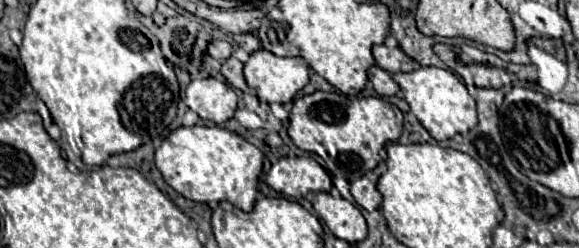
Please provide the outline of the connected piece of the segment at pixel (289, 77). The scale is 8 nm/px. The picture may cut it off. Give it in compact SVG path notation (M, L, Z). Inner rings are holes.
M258 49L244 63L244 77L250 89L260 91L260 101L288 103L308 83L310 67L302 57L278 57Z

